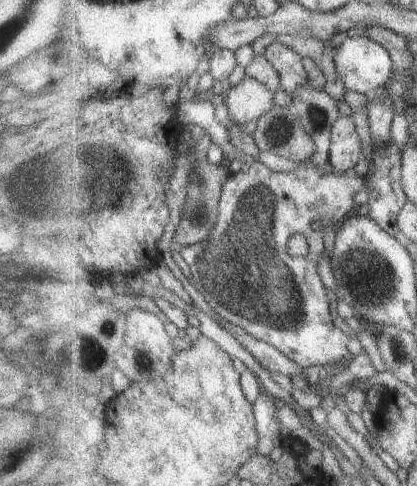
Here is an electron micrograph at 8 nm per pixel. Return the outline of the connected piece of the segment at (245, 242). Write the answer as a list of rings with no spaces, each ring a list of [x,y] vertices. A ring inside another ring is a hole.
[[[255,159],[246,173],[239,171],[231,175],[223,186],[218,223],[211,235],[201,243],[179,248],[180,255],[185,261],[191,261],[193,257],[195,277],[201,278],[198,287],[219,317],[222,315],[228,322],[240,325],[247,333],[276,347],[300,366],[330,365],[333,375],[338,376],[346,371],[355,357],[347,349],[351,336],[333,323],[327,289],[317,270],[323,261],[321,253],[325,251],[325,239],[323,233],[311,225],[314,221],[321,221],[323,225],[331,224],[337,229],[353,213],[355,195],[363,187],[366,187],[366,181],[354,171],[341,173],[329,165],[302,163],[292,172],[275,172]],[[295,233],[302,233],[307,239],[309,252],[305,257],[291,257],[285,250],[287,241]]]

